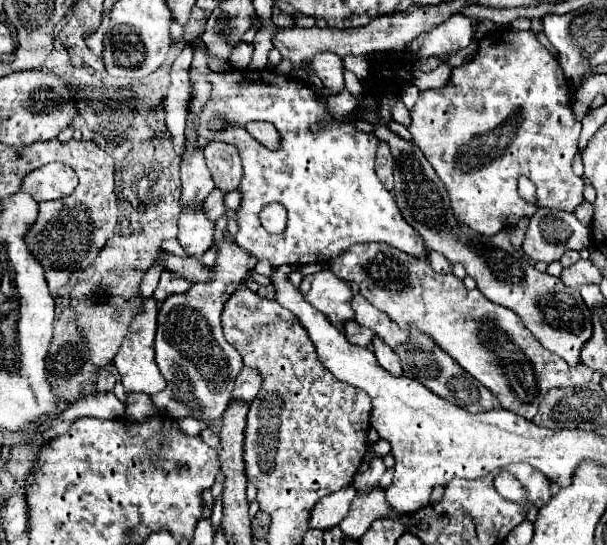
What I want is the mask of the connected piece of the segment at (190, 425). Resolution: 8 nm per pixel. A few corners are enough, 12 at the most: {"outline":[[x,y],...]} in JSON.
{"outline":[[192,417],[178,420],[179,428],[189,436],[199,435],[212,426]]}

